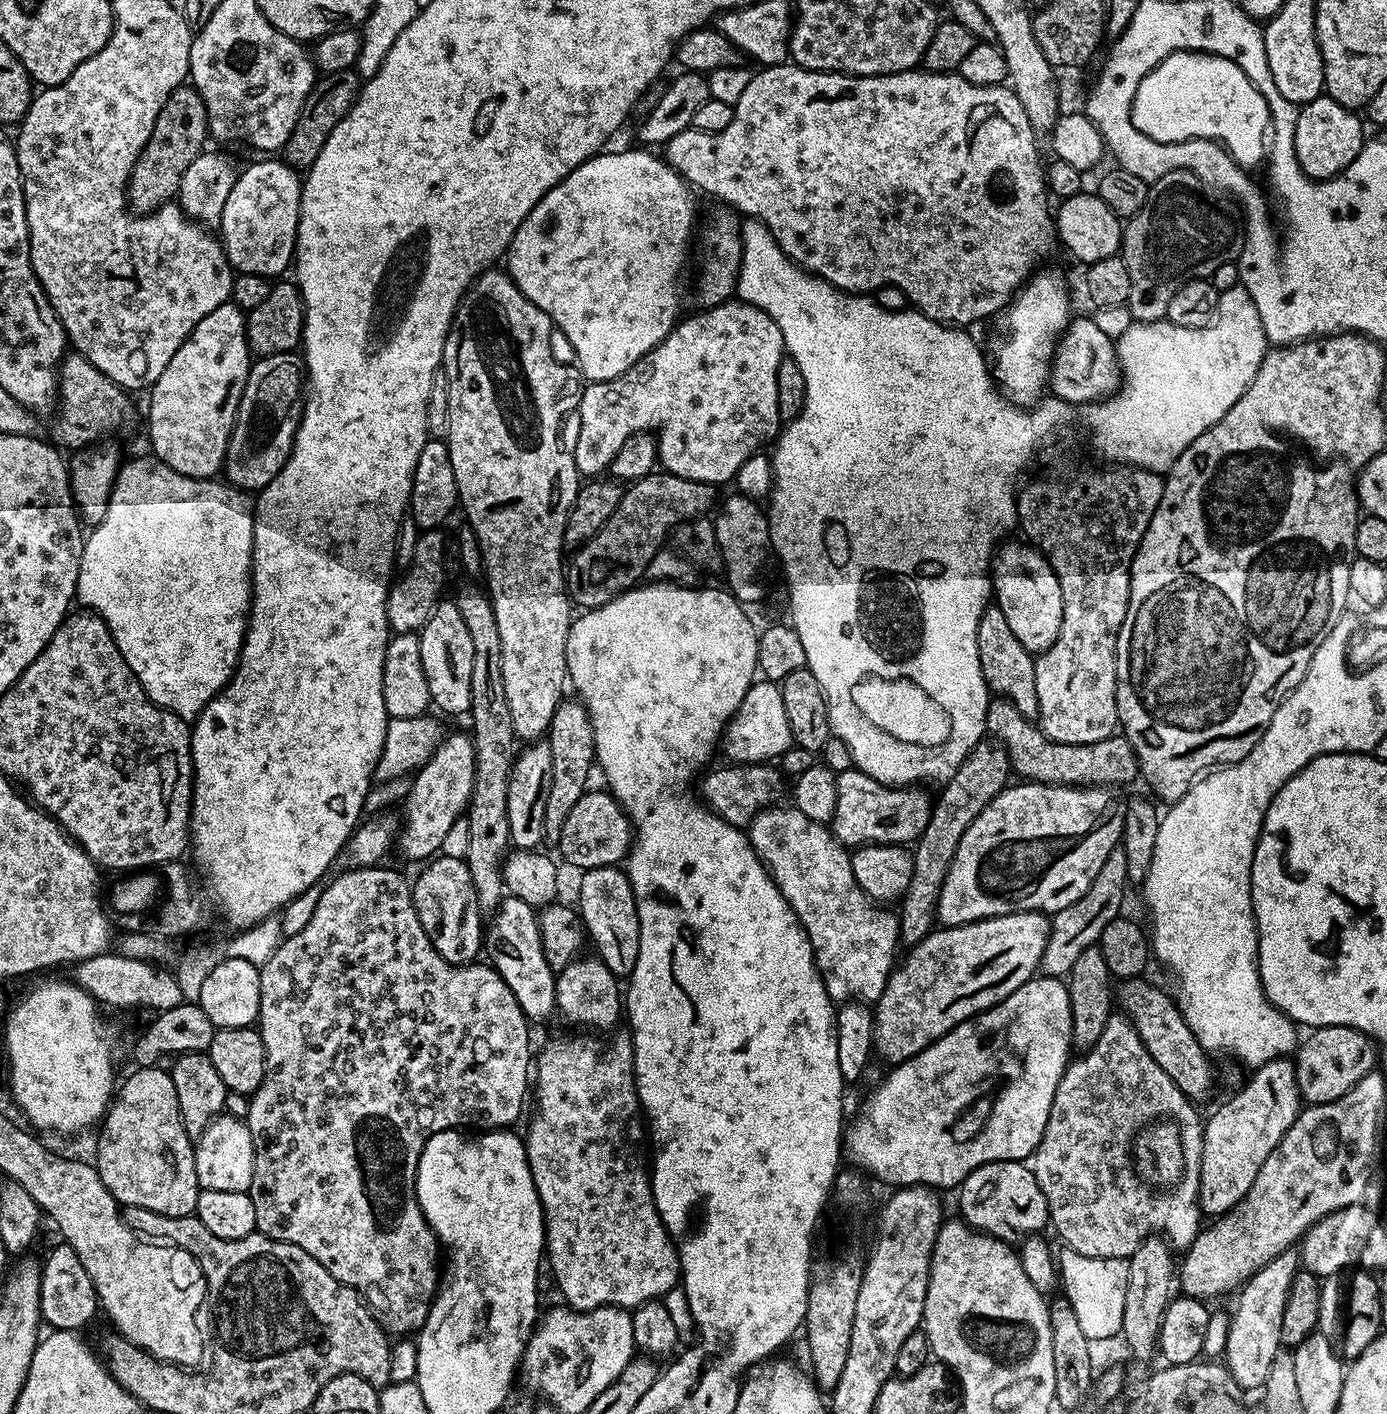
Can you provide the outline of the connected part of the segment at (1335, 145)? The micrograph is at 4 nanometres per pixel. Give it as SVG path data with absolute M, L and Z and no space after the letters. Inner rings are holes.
M1327 94L1314 98L1297 111L1294 126L1294 162L1292 170L1305 185L1315 186L1342 174L1364 149L1366 124L1353 109L1340 105Z

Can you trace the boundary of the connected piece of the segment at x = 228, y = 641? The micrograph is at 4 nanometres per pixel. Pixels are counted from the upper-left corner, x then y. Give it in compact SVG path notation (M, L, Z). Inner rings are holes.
M147 458L133 463L128 473L122 478L122 484L117 492L109 518L103 524L100 532L95 533L92 541L87 541L80 558L80 573L76 587L76 600L81 604L89 604L102 618L109 623L120 643L122 658L130 666L134 678L138 678L138 686L146 690L146 694L164 707L181 714L191 714L201 704L213 688L219 683L221 676L228 671L234 655L234 645L238 639L238 625L242 615L242 605L246 599L246 581L248 579L248 527L250 526L251 503L245 497L228 492L219 483L208 478L187 476L166 462L155 458Z

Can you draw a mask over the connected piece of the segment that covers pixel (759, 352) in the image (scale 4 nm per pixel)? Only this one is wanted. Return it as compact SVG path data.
M737 294L731 296L726 302L718 302L718 306L710 306L701 312L689 312L681 315L681 320L676 320L668 329L665 327L659 331L655 337L639 352L634 359L622 365L618 371L609 376L601 376L593 379L592 384L584 393L581 391L580 396L580 421L576 424L576 444L574 451L576 454L576 463L581 469L596 468L599 469L623 444L639 438L649 438L652 445L652 458L655 467L665 476L674 478L690 478L691 480L714 480L723 481L723 476L732 476L735 472L740 472L744 464L748 464L756 455L763 453L771 444L772 439L776 437L778 427L778 413L776 411L776 399L774 398L774 374L778 366L778 358L782 351L782 341L780 331L766 314L758 302L754 302L749 296Z

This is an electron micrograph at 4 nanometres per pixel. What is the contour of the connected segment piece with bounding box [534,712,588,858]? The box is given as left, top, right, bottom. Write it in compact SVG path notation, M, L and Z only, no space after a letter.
M564 712L561 716L553 715L550 720L550 779L546 782L546 794L542 794L542 806L538 806L538 822L536 823L536 838L534 847L544 856L556 856L556 835L562 810L576 792L581 791L580 775L586 768L588 756L588 734L584 729L584 721L579 715Z

